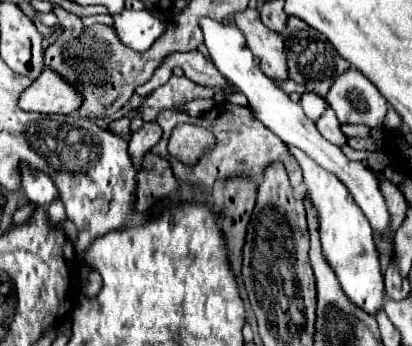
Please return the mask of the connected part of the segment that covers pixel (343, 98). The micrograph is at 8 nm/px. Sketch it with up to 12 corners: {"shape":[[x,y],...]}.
{"shape":[[354,67],[326,101],[340,123],[378,127],[384,95]]}

